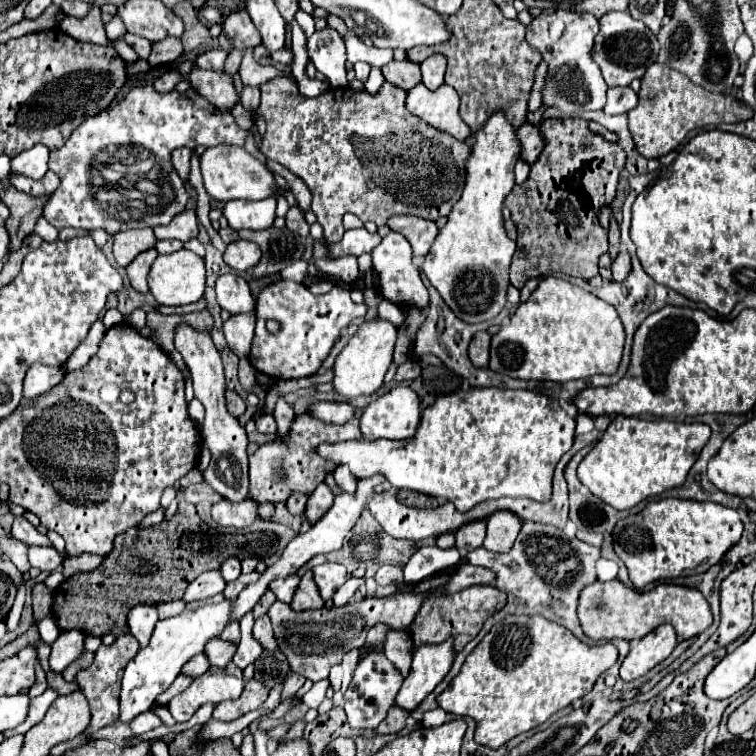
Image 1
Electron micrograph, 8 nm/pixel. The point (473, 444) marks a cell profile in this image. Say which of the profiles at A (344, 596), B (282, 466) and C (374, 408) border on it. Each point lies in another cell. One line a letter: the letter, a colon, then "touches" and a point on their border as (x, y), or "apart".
A: apart
B: touches (331, 441)
C: touches (396, 439)

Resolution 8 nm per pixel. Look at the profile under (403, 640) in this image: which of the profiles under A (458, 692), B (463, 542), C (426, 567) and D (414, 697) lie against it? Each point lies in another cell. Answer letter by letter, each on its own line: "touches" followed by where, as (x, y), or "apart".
A: apart
B: apart
C: apart
D: touches (411, 662)

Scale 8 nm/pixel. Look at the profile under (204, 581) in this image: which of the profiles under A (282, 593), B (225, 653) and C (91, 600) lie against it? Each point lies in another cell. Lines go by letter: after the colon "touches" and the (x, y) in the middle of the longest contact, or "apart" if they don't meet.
A: apart
B: apart
C: touches (197, 576)

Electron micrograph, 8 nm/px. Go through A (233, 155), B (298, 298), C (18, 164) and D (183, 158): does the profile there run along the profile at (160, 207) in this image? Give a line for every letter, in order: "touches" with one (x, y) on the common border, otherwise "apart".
A: touches (225, 143)
B: apart
C: touches (48, 160)
D: touches (173, 165)

